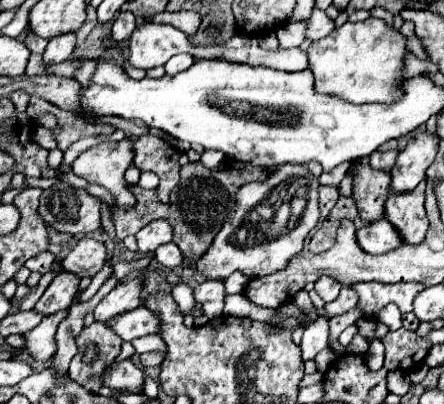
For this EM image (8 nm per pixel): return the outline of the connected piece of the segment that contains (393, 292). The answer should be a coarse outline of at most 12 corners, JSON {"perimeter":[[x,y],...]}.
{"perimeter":[[364,282],[352,284],[364,316],[376,318],[388,304],[402,314],[424,286]]}

